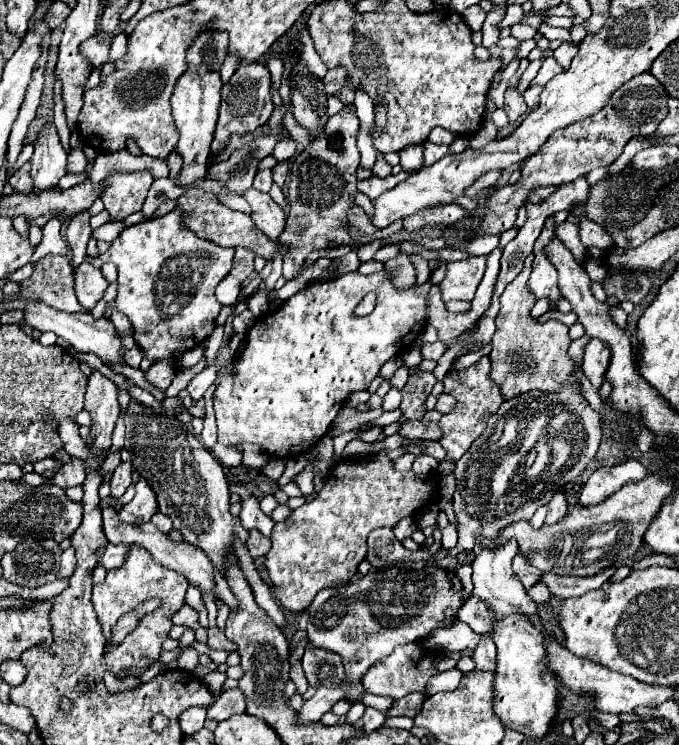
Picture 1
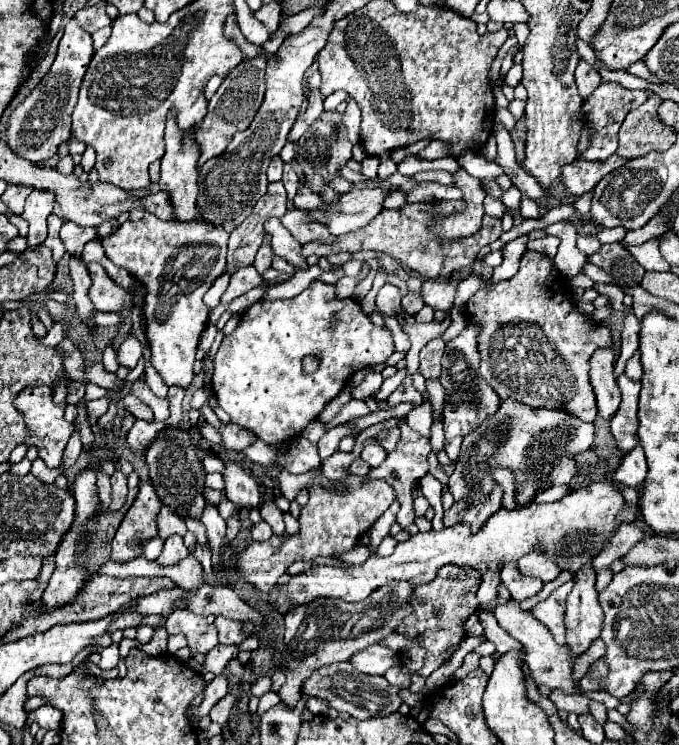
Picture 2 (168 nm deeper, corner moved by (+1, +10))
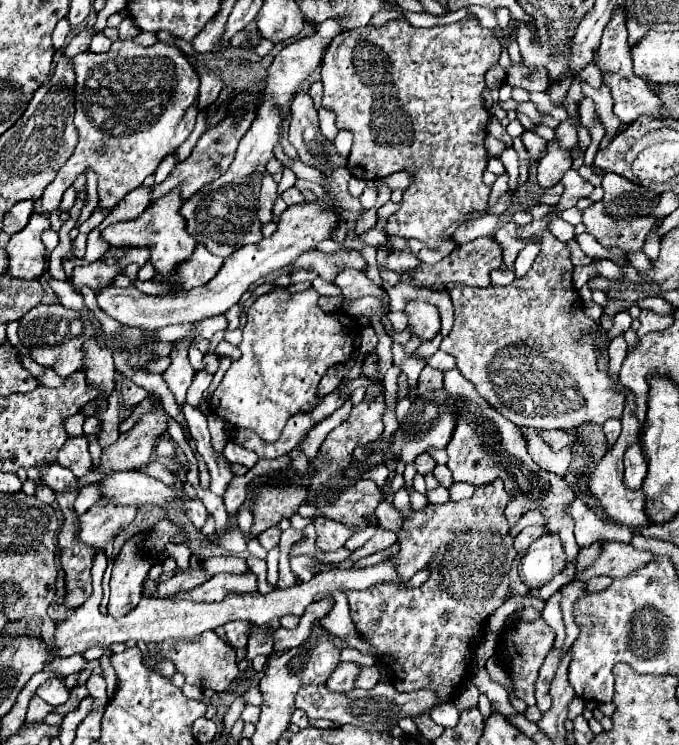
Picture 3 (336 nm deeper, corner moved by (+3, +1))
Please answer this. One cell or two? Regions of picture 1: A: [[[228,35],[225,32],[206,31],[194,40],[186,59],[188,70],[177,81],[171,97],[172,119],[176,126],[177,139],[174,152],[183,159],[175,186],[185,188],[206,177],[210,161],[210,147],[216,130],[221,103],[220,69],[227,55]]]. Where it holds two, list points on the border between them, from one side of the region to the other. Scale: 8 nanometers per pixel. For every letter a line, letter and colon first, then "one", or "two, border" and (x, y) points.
A: one

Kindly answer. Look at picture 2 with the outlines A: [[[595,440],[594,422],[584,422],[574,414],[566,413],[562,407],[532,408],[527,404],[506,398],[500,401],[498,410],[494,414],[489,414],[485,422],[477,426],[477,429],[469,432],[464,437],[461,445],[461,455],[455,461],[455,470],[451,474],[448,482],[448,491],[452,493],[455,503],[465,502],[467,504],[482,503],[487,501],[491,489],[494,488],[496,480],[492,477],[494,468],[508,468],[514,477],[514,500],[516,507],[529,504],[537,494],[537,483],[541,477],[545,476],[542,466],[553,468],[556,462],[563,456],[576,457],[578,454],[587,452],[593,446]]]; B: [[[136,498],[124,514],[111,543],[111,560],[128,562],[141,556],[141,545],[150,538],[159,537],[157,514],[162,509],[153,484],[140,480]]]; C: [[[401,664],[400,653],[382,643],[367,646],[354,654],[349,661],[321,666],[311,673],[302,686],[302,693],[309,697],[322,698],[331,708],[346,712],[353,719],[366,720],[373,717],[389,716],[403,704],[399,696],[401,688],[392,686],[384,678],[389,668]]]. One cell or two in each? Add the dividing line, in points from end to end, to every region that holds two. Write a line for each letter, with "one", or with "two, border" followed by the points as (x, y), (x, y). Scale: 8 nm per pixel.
A: one
B: one
C: two, border (350, 661), (356, 669), (363, 673), (383, 676)

